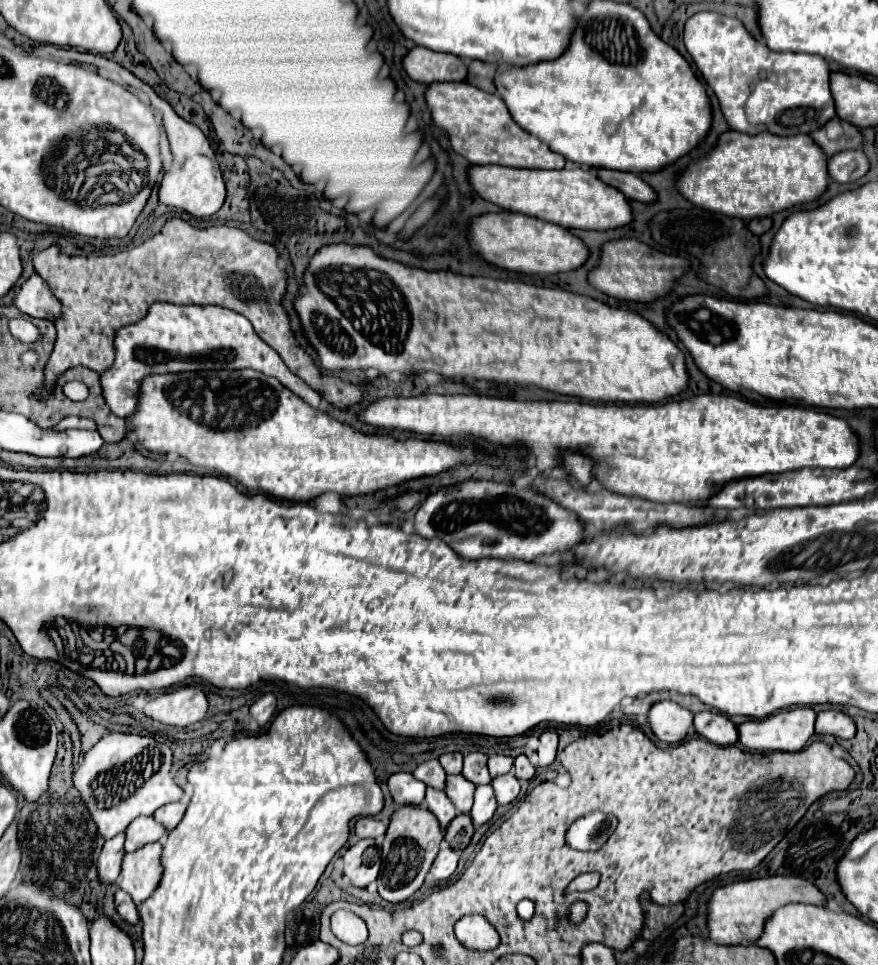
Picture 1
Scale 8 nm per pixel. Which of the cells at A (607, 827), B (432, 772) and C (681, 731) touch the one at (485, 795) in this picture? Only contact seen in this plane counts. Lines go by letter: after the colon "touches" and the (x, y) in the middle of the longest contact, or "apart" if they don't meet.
A: apart
B: apart
C: apart

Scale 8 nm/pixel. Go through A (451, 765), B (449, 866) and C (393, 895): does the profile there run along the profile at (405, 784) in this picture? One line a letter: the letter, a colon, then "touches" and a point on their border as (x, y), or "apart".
A: apart
B: apart
C: touches (411, 804)

